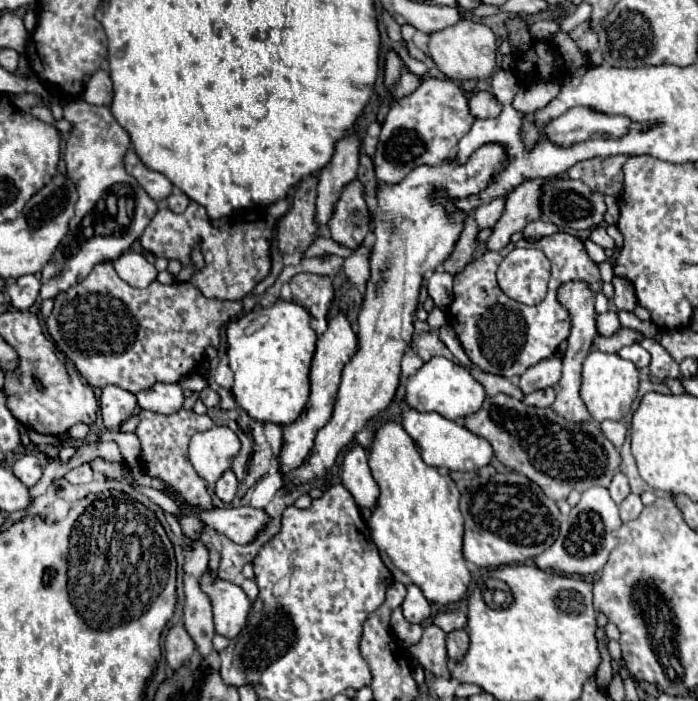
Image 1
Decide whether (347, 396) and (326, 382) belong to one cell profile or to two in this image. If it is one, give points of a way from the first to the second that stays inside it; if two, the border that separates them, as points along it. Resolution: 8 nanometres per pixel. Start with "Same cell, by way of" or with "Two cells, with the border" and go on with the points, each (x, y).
Two cells, with the border (303, 462), (309, 457), (311, 450), (314, 448), (314, 441), (319, 430), (331, 419), (343, 368), (349, 363), (355, 352), (357, 352), (355, 328)

